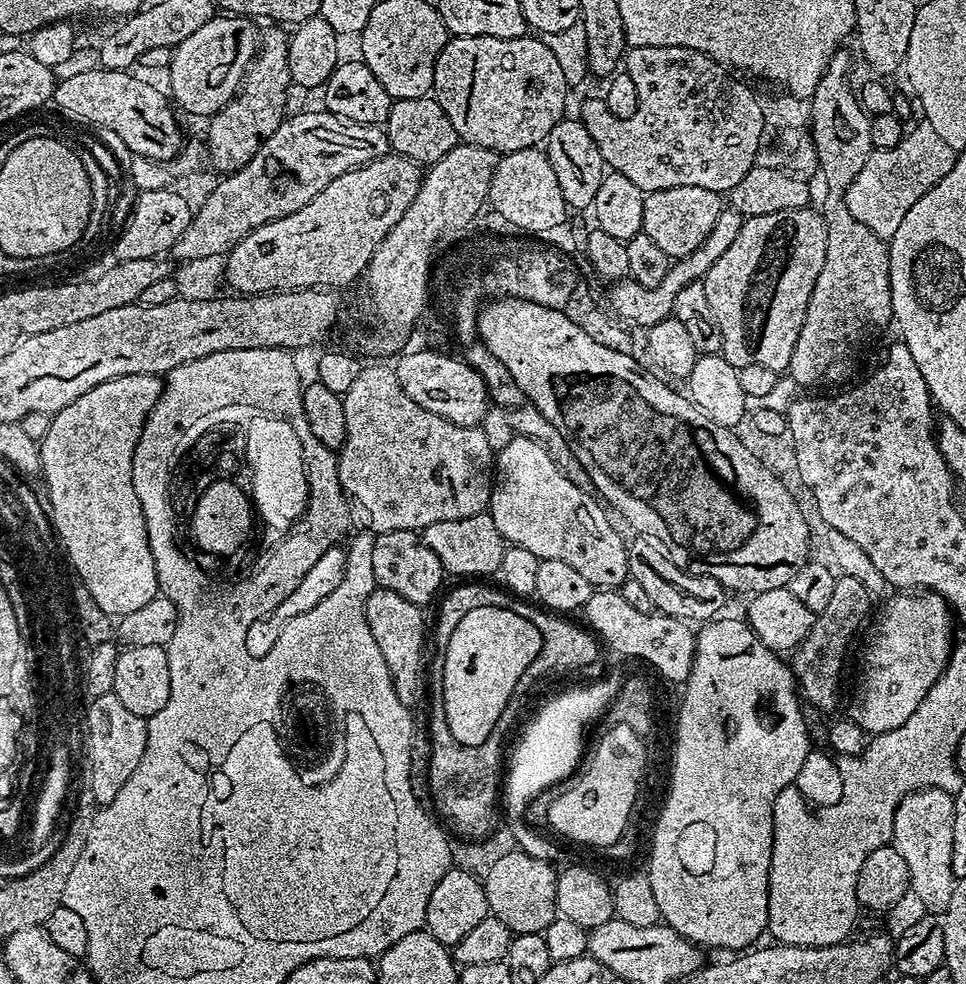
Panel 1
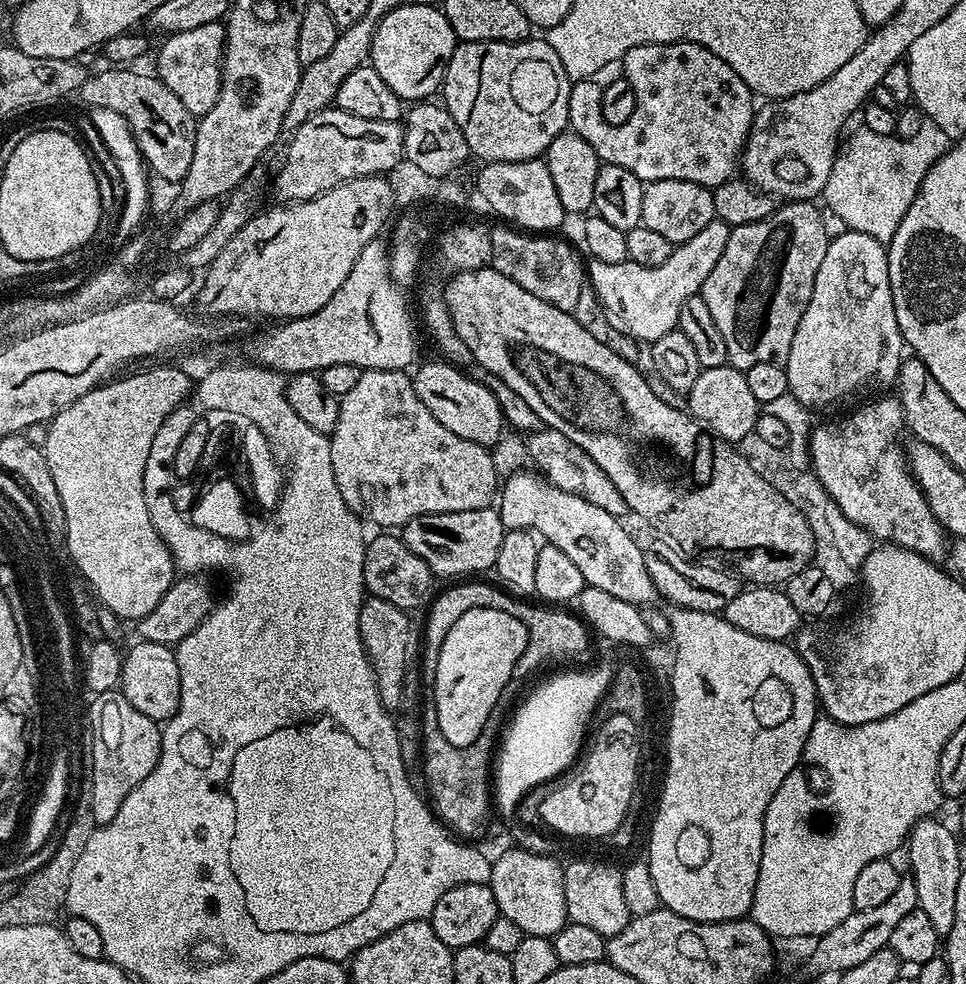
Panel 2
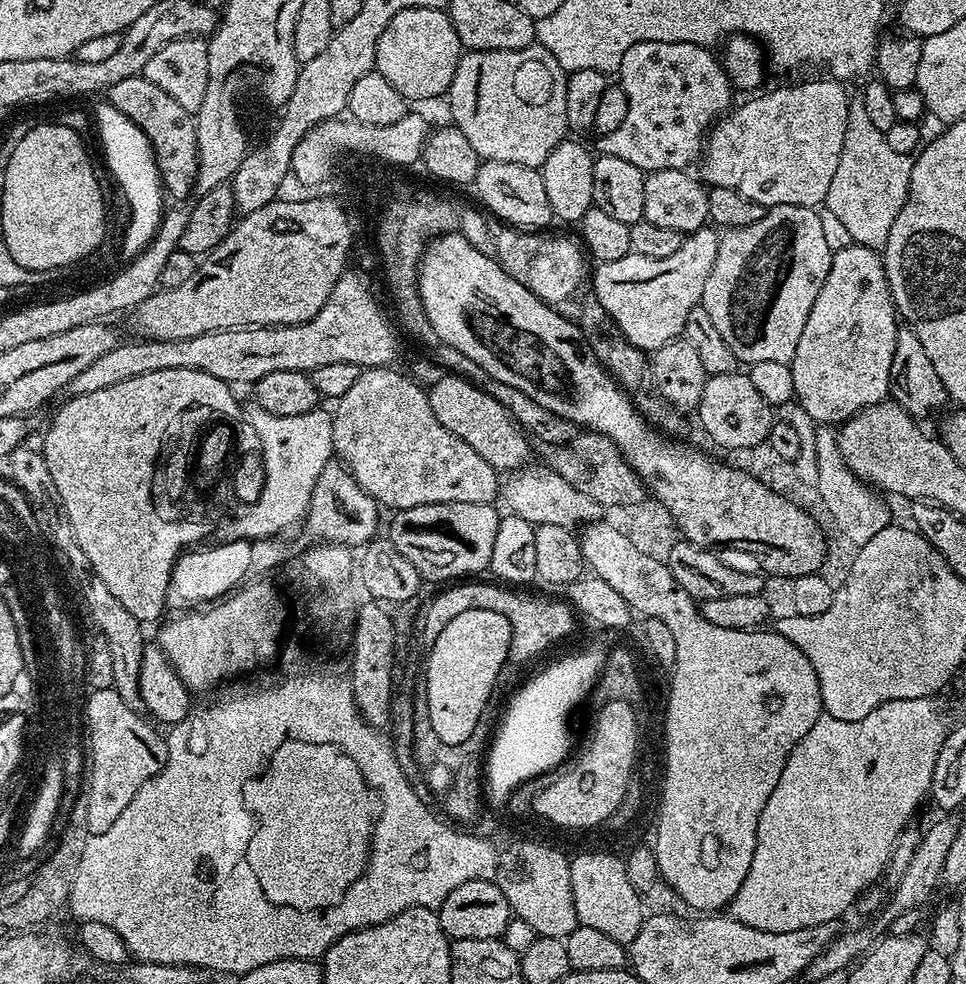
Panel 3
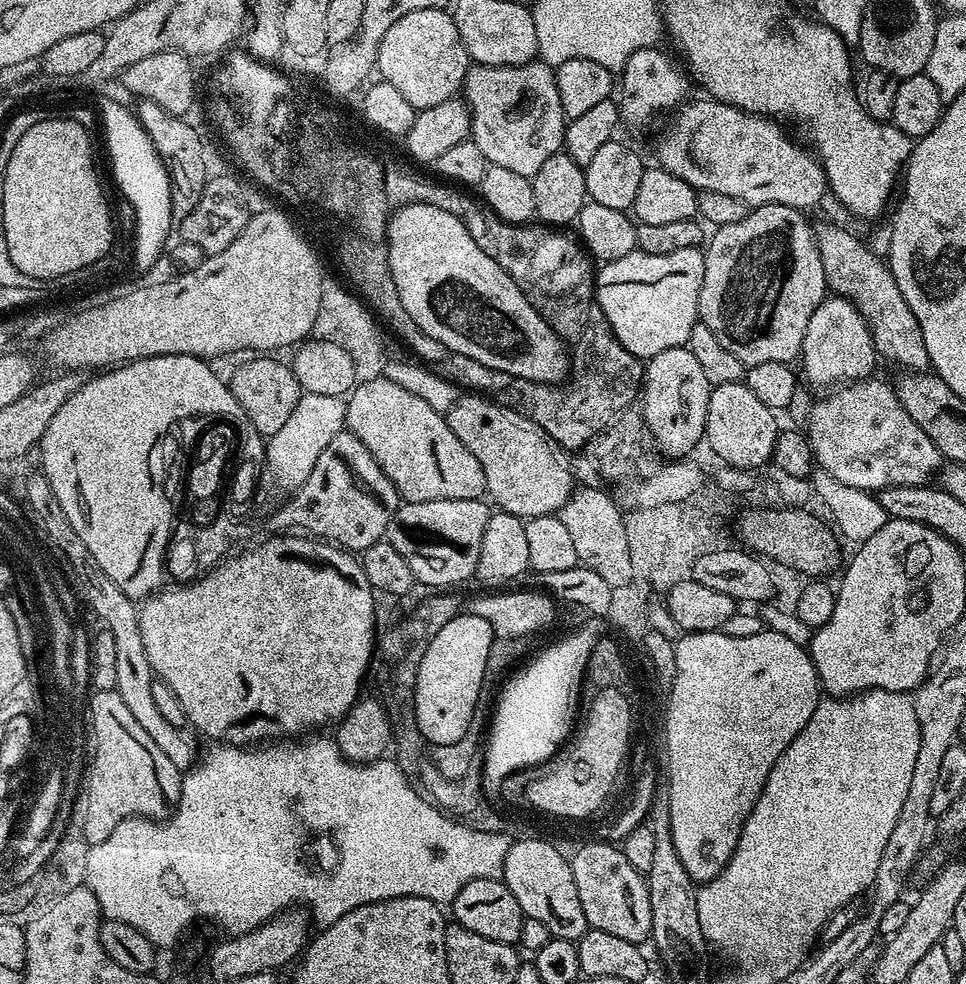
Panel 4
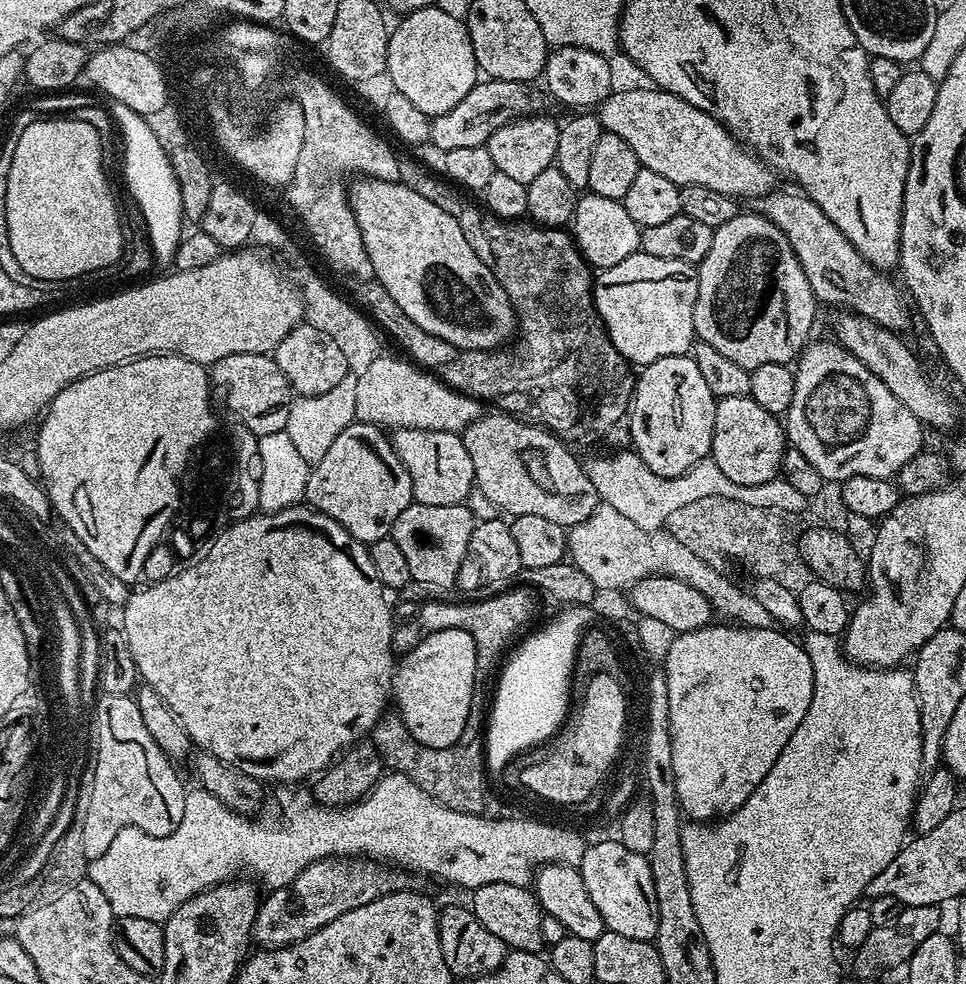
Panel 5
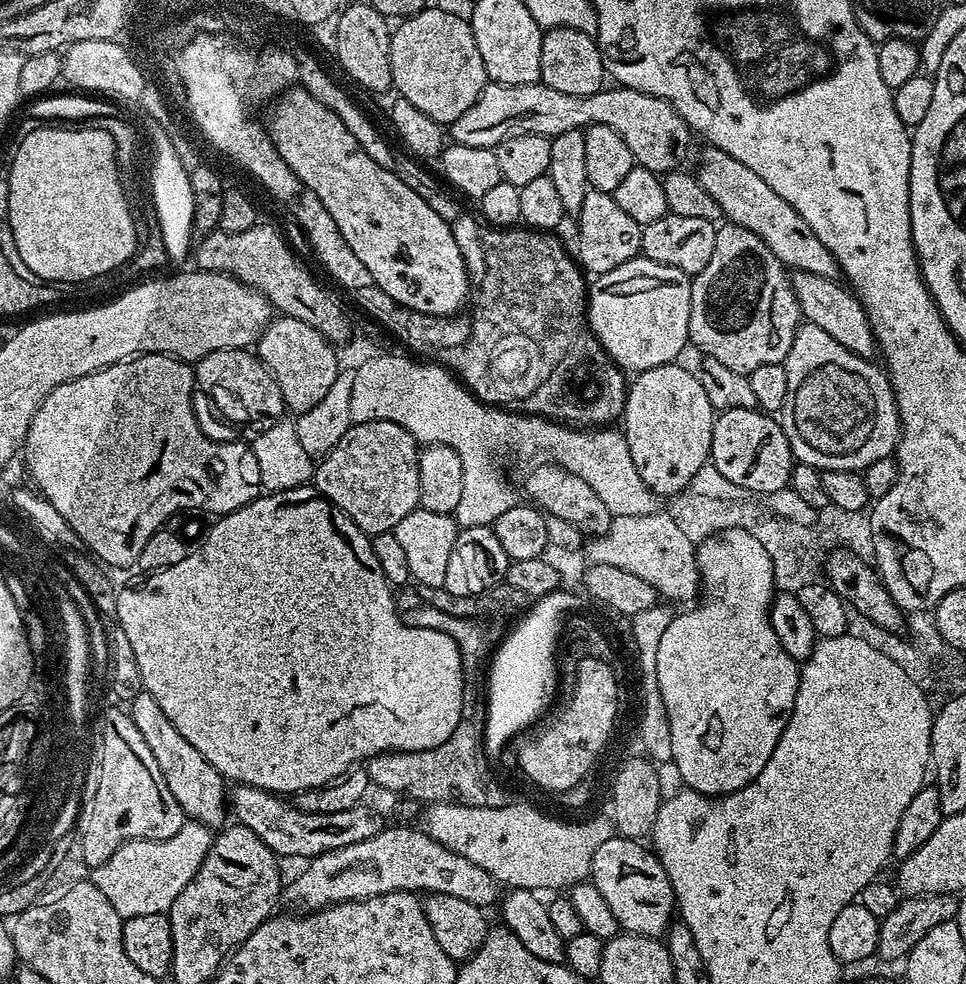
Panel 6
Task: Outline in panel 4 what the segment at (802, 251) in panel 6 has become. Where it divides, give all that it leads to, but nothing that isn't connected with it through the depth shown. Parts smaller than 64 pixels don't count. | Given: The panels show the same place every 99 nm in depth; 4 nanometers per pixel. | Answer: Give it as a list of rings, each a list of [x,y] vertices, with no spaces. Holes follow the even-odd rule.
[[[823,222],[816,224],[816,245],[824,267],[824,283],[829,293],[851,300],[854,307],[863,314],[872,334],[872,341],[877,353],[884,356],[892,364],[904,368],[900,370],[924,370],[929,367],[926,354],[926,342],[922,342],[922,326],[918,326],[918,318],[914,318],[914,310],[902,298],[902,290],[898,290],[898,282],[894,282],[894,274],[888,267],[885,257],[871,251],[863,239],[861,241],[852,232],[847,232],[843,223]]]

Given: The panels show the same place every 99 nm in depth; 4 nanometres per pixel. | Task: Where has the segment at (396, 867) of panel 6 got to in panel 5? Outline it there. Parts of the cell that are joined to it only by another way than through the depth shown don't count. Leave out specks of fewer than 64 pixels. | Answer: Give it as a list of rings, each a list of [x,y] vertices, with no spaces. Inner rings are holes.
[[[329,858],[316,860],[294,882],[284,888],[271,889],[260,902],[256,921],[252,927],[252,940],[261,949],[286,948],[305,940],[310,934],[322,930],[334,918],[346,914],[363,904],[369,904],[381,895],[380,872],[367,858]]]

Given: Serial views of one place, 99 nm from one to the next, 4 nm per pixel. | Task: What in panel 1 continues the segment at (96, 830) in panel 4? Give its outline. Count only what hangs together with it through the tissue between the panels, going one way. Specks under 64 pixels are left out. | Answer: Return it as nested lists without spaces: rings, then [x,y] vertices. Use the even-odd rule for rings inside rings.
[[[113,692],[95,697],[87,705],[86,713],[88,764],[92,768],[90,795],[97,805],[103,806],[114,802],[114,794],[122,790],[126,778],[134,774],[134,766],[138,766],[138,761],[142,759],[142,750],[146,750],[148,721],[126,710]]]

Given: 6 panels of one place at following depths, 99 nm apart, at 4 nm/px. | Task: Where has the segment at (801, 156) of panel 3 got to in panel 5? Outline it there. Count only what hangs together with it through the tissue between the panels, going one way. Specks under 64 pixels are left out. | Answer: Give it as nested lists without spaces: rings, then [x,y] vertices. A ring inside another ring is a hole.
[[[655,86],[647,87],[613,91],[598,106],[601,129],[610,134],[618,134],[618,138],[622,138],[622,142],[626,142],[626,146],[634,150],[640,167],[654,170],[665,178],[670,178],[670,182],[681,186],[706,186],[706,190],[737,198],[764,196],[777,187],[777,173],[755,152],[741,144],[736,133],[731,132],[722,122],[706,114],[706,110],[698,110],[698,106],[690,106],[690,102],[674,94],[664,92]]]

